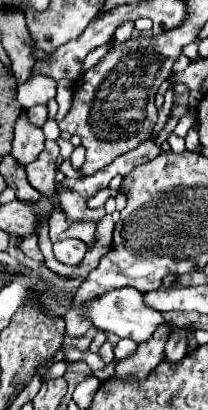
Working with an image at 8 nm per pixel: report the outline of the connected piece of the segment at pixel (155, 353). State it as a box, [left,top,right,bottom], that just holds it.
[115,326,169,380]

